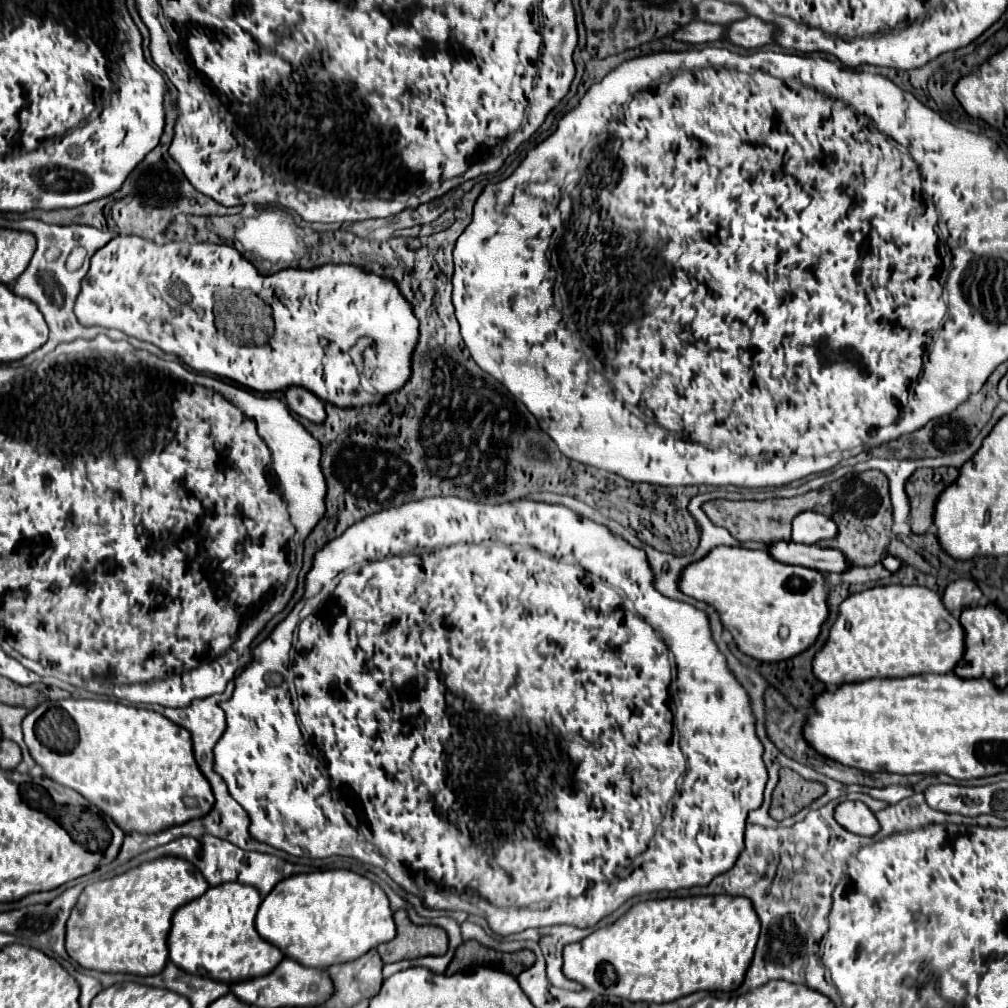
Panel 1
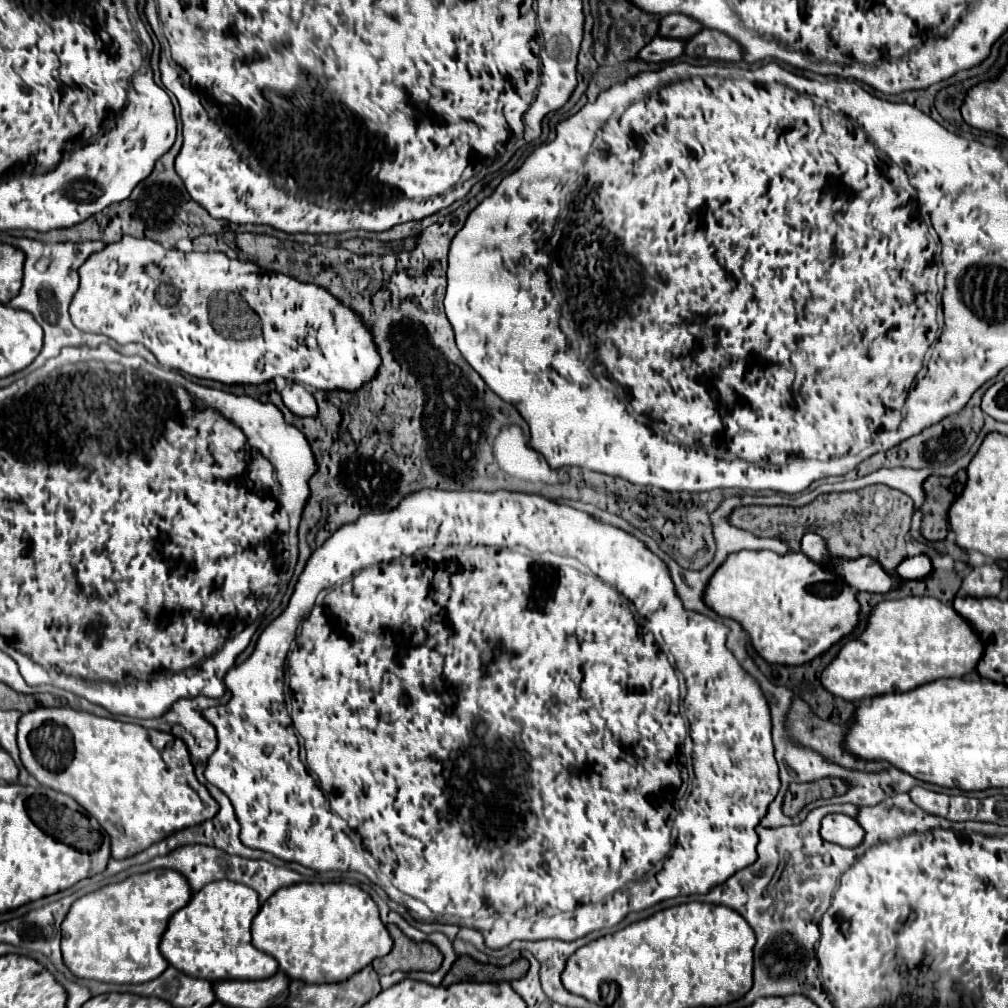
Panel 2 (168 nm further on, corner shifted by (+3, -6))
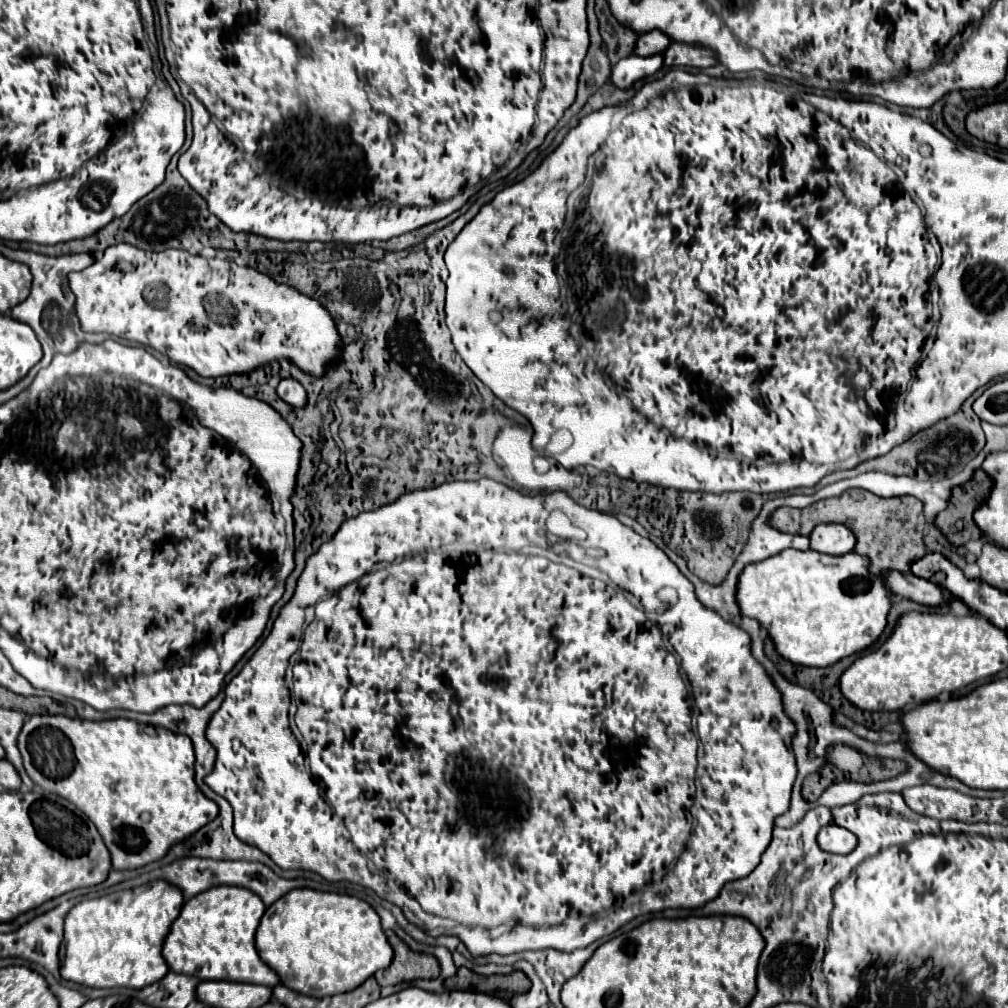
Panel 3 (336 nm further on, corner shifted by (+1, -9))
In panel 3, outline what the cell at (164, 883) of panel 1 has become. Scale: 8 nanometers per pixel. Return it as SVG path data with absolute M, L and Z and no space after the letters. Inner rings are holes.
M164 879L128 891L80 901L66 915L64 957L60 975L66 981L90 987L142 989L160 981L170 969L162 957L162 943L180 915L184 895Z

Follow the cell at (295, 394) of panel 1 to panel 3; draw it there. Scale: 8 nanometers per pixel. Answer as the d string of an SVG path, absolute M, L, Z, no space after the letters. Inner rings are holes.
M282 379L278 383L276 391L278 391L280 399L292 407L306 407L306 403L308 403L308 395L306 395L304 387L294 379Z

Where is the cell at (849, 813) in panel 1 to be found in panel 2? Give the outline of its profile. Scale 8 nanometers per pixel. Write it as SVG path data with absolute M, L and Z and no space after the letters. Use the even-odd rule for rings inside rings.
M828 814L822 820L820 828L822 838L826 838L832 844L838 844L842 848L854 848L864 840L862 826L846 814Z

